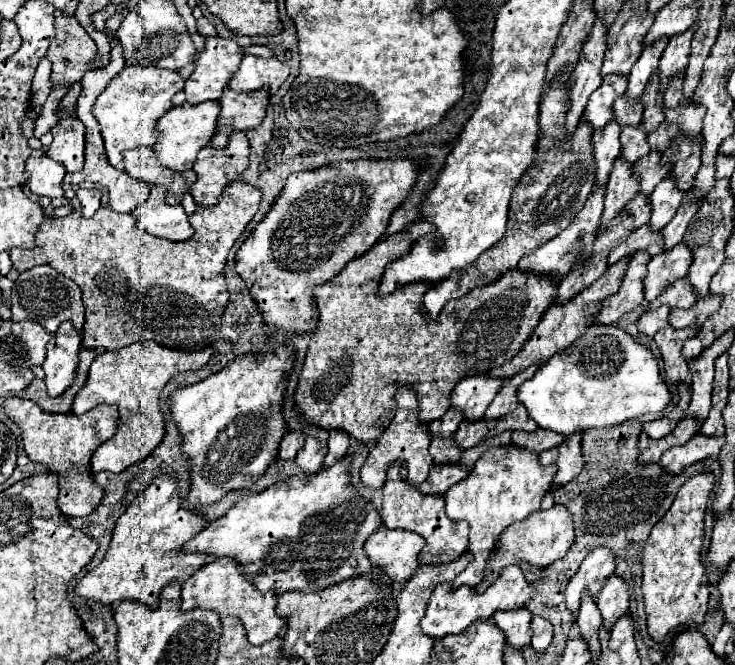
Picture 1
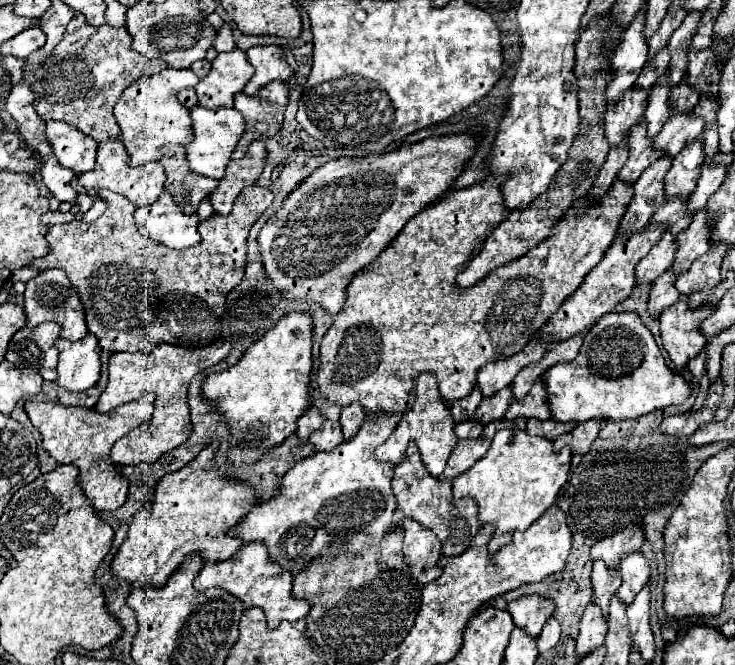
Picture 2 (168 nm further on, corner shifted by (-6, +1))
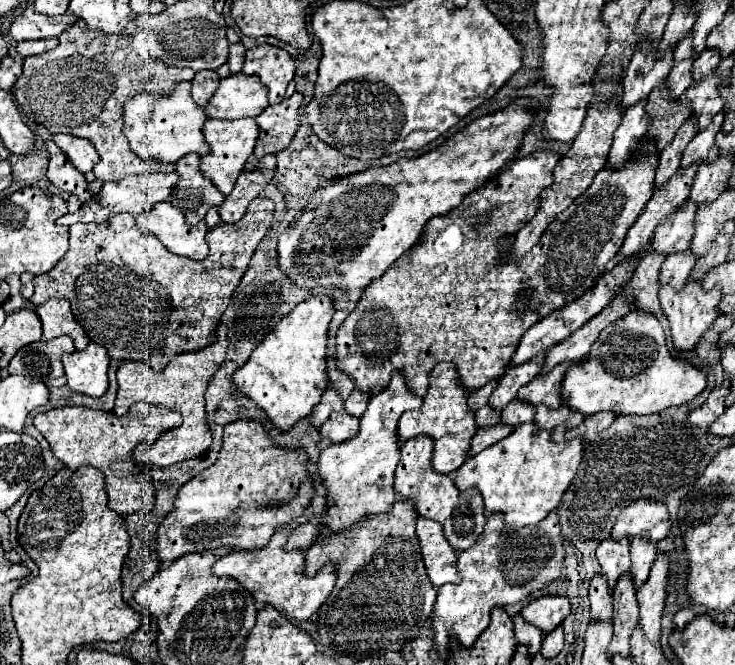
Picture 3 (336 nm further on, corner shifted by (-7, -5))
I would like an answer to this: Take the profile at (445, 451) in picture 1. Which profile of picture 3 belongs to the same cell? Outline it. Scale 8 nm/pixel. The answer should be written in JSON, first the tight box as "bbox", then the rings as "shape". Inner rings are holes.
{"bbox":[475,406,501,428],"shape":[[[483,406],[483,408],[475,414],[475,420],[477,420],[477,426],[479,426],[479,428],[491,428],[491,426],[499,424],[499,418],[501,418],[499,410],[493,410],[493,408],[489,408],[489,406]]]}

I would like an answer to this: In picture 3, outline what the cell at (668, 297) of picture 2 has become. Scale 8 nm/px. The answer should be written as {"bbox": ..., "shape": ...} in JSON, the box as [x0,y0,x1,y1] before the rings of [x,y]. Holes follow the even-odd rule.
{"bbox":[659,250,695,290],"shape":[[[689,250],[685,254],[671,254],[669,258],[665,258],[661,272],[659,272],[659,286],[671,286],[675,290],[681,290],[689,278],[689,272],[695,266],[695,258],[693,254],[689,254]]]}

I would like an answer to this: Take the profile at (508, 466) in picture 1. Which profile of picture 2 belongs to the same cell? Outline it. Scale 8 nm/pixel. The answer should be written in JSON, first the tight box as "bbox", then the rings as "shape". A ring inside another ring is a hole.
{"bbox":[454,428,572,536],"shape":[[[506,428],[496,432],[490,450],[470,470],[454,478],[454,498],[472,496],[478,502],[480,522],[496,524],[496,536],[524,530],[554,504],[568,480],[570,462],[572,450],[568,446],[556,452],[552,440]]]}

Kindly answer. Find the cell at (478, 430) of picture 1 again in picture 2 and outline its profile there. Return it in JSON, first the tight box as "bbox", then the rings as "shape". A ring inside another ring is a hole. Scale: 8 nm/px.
{"bbox":[476,388,512,424],"shape":[[[502,388],[500,392],[496,392],[494,396],[486,396],[482,398],[478,410],[476,410],[476,420],[482,424],[494,422],[498,418],[502,418],[508,410],[508,404],[512,400],[512,388]]]}

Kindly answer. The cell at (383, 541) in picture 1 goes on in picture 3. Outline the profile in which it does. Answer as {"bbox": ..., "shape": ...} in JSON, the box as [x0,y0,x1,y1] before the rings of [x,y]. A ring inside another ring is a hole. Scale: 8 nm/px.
{"bbox":[417,518,461,588],"shape":[[[419,518],[417,536],[419,536],[421,554],[423,554],[425,570],[427,570],[431,584],[435,588],[439,588],[447,582],[453,582],[453,584],[461,582],[461,578],[457,578],[457,570],[455,570],[457,554],[445,540],[441,524],[435,520]]]}

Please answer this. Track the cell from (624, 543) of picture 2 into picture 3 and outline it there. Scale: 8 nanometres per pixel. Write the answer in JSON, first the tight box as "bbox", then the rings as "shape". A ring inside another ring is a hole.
{"bbox":[611,500,671,542],"shape":[[[637,500],[631,502],[623,512],[621,518],[617,518],[613,526],[611,538],[617,542],[621,538],[635,538],[641,532],[649,534],[649,542],[659,542],[667,536],[671,528],[669,514],[661,502],[653,500]]]}

